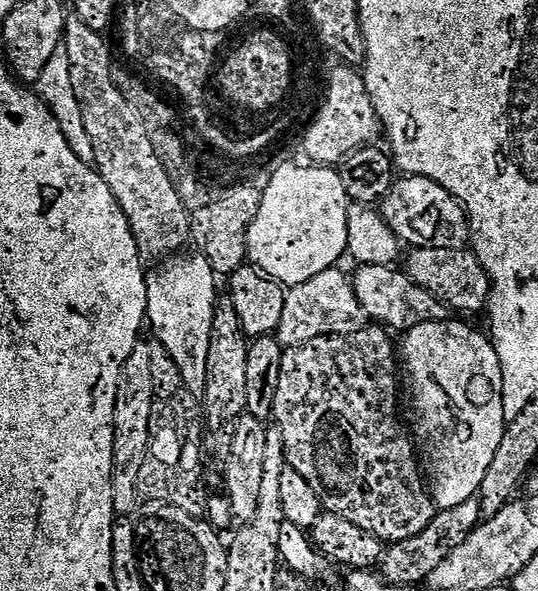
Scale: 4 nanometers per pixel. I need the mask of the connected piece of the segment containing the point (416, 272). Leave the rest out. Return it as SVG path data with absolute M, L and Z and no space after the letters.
M412 248L407 257L405 272L420 287L429 291L447 306L459 313L479 313L489 305L489 278L485 267L470 248L465 249L417 249Z

